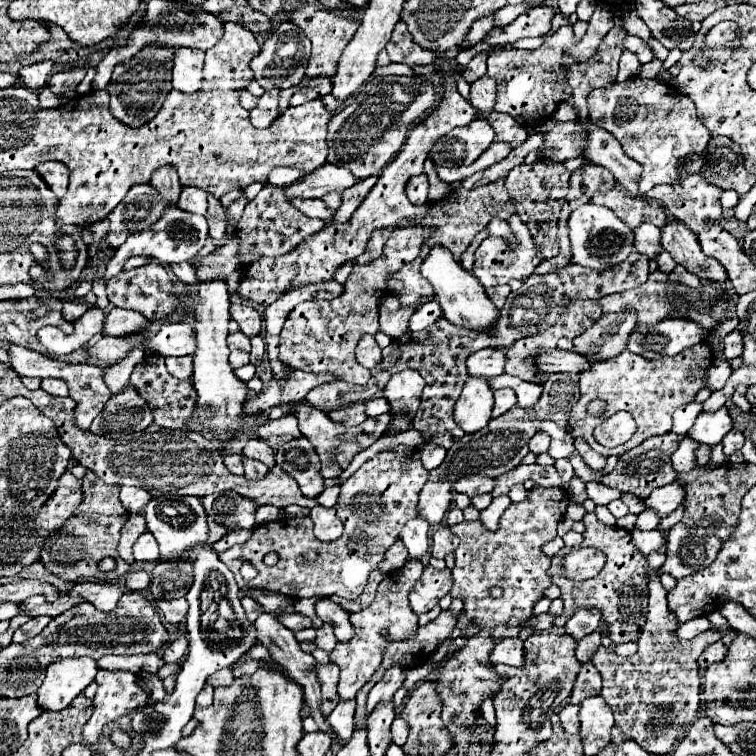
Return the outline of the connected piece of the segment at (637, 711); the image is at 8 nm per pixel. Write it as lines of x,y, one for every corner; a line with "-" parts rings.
656,571
650,577
648,589
650,589
650,597
648,597
648,621
644,625
644,631
638,639
638,651
630,657
618,657
612,647
600,647
594,657
592,663
596,665
596,669
602,675
602,697
604,701
610,705
612,713
614,713
614,729
612,729
612,743
624,743
624,741
636,741
642,749
646,749
648,753
656,753
656,755
666,755
672,751
674,743
678,741
678,737
684,733
684,729
688,725
692,725
698,719
698,705
700,705
700,677
698,677
698,657
702,655
702,651
716,643
722,635
714,629
700,633
696,639
690,641
682,641
678,637
672,635
672,629
676,627
674,621
674,613
668,611
666,605
666,589
660,583
660,575
662,571

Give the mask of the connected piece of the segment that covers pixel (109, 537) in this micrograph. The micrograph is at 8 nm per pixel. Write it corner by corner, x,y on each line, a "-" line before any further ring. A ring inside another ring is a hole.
86,471
82,493
84,499
74,511
74,515
58,529
58,533
52,533
44,541
40,549
40,561
52,575
70,583
82,583
82,581
114,583
118,579
124,579
130,565
118,559
118,541
120,541
120,529
128,519
128,511
122,507
118,499
118,487
108,487
104,481
98,481
96,475
-
106,555
112,555
118,561
118,567
112,573
98,571
98,561
104,559

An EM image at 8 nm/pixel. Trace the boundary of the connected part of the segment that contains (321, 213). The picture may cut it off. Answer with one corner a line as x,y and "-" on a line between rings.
304,199
304,201
294,201
294,205
308,217
318,217
322,221
332,221
334,211
324,205
322,199

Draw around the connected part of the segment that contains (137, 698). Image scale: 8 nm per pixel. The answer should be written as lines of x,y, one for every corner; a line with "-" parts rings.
98,671
98,691
94,697
94,715
84,725
84,741
96,745
102,727
110,721
128,715
148,701
148,695
136,685
136,677
130,671

